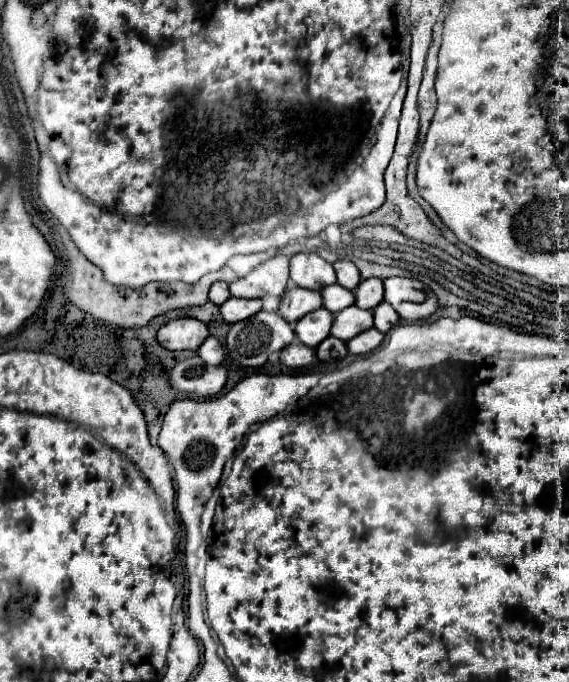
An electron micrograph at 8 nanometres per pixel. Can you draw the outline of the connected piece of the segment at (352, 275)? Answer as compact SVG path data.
M337 260L333 264L335 272L337 272L337 282L347 288L347 290L355 290L357 284L361 282L361 276L359 276L359 270L357 266L351 262L351 260Z

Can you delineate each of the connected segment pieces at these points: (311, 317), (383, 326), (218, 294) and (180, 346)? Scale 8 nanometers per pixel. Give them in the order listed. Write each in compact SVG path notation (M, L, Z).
M319 308L315 312L309 312L301 320L297 320L295 336L305 346L315 348L317 344L321 344L321 340L325 340L329 336L331 324L333 324L333 314L329 310L325 310L325 308Z
M381 302L379 306L373 308L373 318L375 318L375 328L385 334L385 332L391 330L391 326L399 320L399 314L393 310L391 304Z
M215 282L211 286L211 292L209 292L209 300L217 306L221 306L225 300L229 300L231 294L229 294L229 286L225 282Z
M195 318L171 320L157 332L157 342L167 350L197 350L203 340L209 336L209 330L203 322Z

